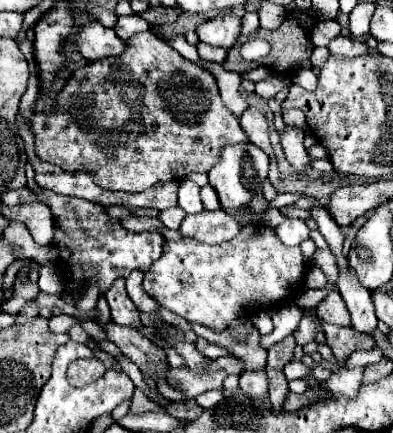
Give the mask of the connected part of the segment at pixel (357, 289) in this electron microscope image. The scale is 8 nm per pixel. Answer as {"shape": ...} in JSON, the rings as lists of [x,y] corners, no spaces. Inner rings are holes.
{"shape":[[[352,269],[340,275],[338,291],[344,297],[348,311],[352,315],[352,327],[360,333],[372,333],[376,329],[374,303],[370,299],[370,291],[366,287],[360,287]]]}

